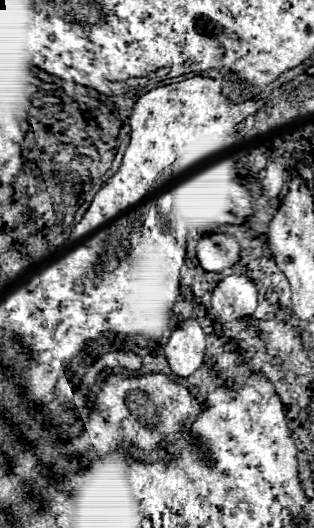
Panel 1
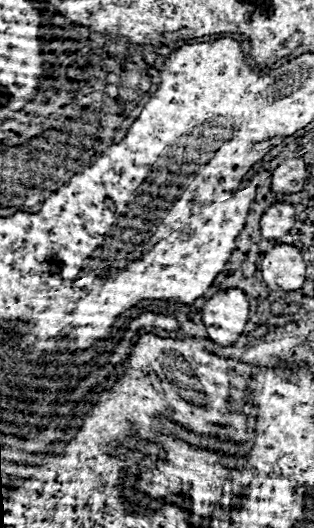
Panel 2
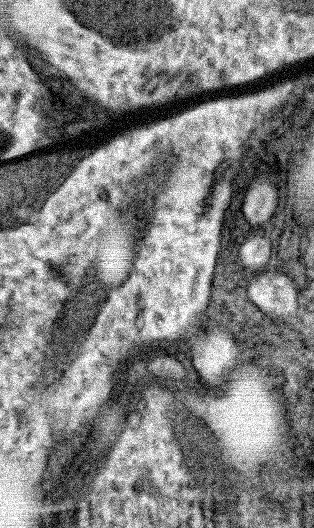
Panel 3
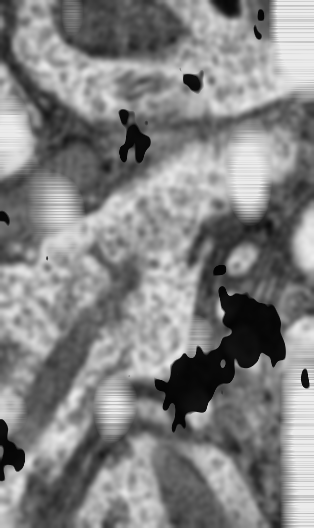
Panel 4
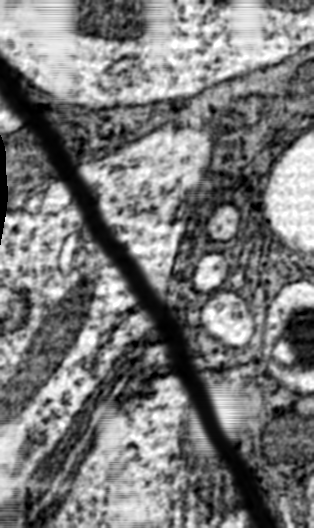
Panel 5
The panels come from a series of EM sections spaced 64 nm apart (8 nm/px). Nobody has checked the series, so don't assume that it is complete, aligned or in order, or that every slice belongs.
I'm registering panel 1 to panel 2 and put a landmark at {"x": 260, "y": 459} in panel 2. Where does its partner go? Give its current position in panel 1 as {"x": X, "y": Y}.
{"x": 229, "y": 482}

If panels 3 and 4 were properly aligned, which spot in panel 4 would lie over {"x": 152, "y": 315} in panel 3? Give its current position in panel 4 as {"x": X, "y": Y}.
{"x": 138, "y": 354}

